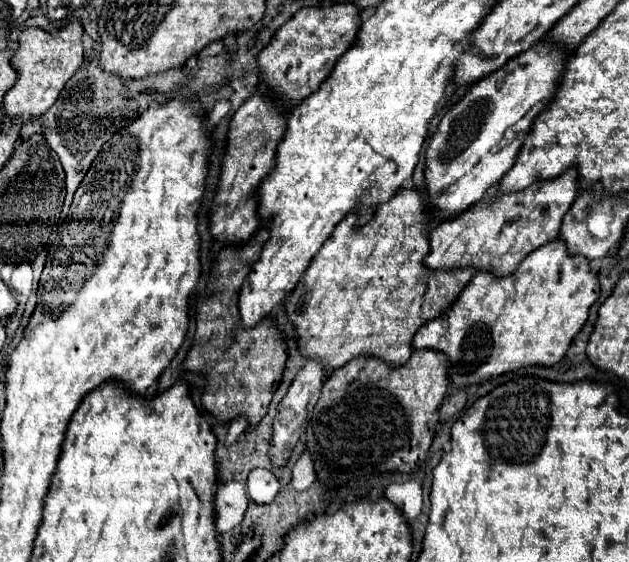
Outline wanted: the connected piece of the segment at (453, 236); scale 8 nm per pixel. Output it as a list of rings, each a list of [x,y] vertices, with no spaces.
[[[571,166],[567,168],[561,176],[553,178],[553,180],[539,180],[535,184],[531,184],[529,188],[525,190],[519,190],[519,192],[499,192],[497,190],[497,184],[485,194],[485,198],[477,204],[473,204],[469,210],[463,210],[461,214],[457,216],[451,216],[443,222],[439,222],[431,234],[429,234],[429,240],[431,240],[431,252],[429,256],[425,258],[425,264],[429,268],[463,268],[467,264],[475,266],[477,270],[479,268],[485,268],[485,270],[493,270],[497,272],[497,276],[507,276],[511,272],[515,272],[517,264],[529,254],[533,252],[535,248],[543,246],[545,242],[549,240],[555,240],[557,234],[559,234],[559,228],[561,228],[561,220],[563,216],[567,214],[567,210],[571,208],[573,200],[577,198],[577,192],[579,192],[581,184],[579,184],[579,172],[577,172],[577,166]]]

